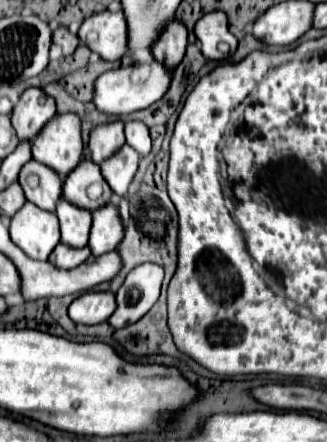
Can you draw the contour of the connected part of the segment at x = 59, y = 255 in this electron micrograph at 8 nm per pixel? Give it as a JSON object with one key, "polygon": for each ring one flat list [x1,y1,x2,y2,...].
{"polygon":[[60,242,54,252,50,254,50,262,58,268,64,268,64,270,70,270,70,268,76,268,80,266,88,256,90,256,90,246,82,246,82,248,74,248,74,246,68,246,64,242]]}

